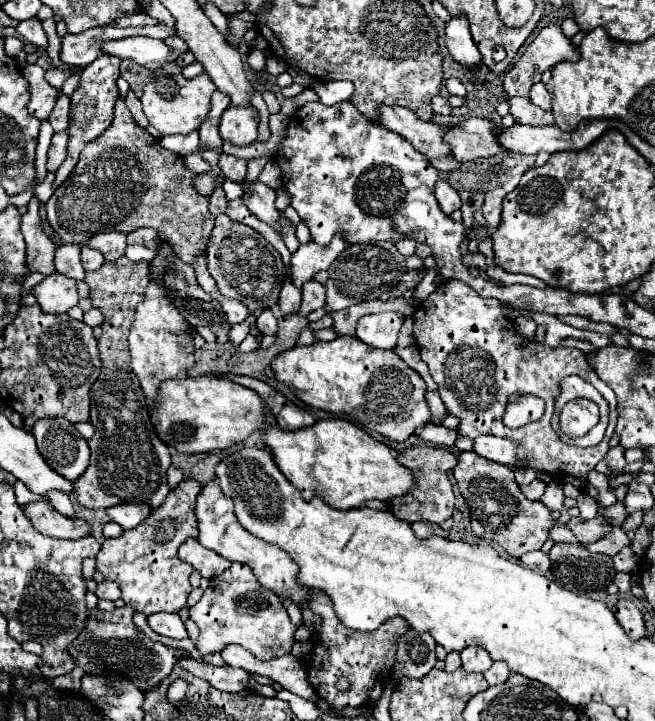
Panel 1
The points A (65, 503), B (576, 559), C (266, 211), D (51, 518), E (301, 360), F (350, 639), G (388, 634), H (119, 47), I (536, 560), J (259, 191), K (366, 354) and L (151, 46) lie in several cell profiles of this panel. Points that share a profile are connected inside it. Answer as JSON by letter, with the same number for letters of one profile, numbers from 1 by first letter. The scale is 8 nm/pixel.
{"A":1,"B":2,"C":3,"D":4,"E":5,"F":6,"G":6,"H":7,"I":8,"J":3,"K":5,"L":7}

